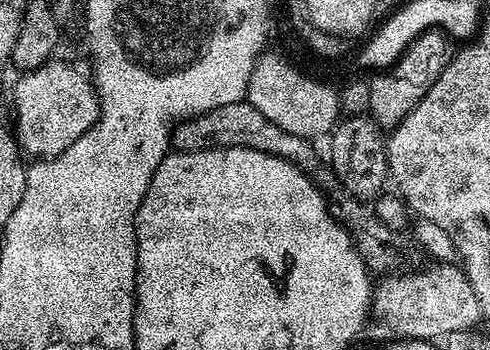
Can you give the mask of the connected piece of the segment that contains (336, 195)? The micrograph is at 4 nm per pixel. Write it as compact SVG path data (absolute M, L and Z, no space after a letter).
M245 99L237 103L225 103L225 107L213 107L213 111L205 111L196 117L187 117L184 121L178 122L171 131L171 149L181 153L224 149L225 147L249 147L265 151L269 155L277 155L286 161L292 161L323 190L328 202L347 200L341 202L339 206L336 204L333 212L355 242L368 270L376 274L379 272L379 275L394 270L395 260L399 257L399 249L395 246L396 234L388 230L386 224L375 217L370 204L348 199L349 195L343 190L340 181L335 178L335 172L330 164L325 163L324 158L322 161L311 145L314 144L308 138L301 135L289 135L289 131L281 131L277 123L269 123L269 119L265 119L265 115L261 115L261 111L257 111L257 107L253 107Z

